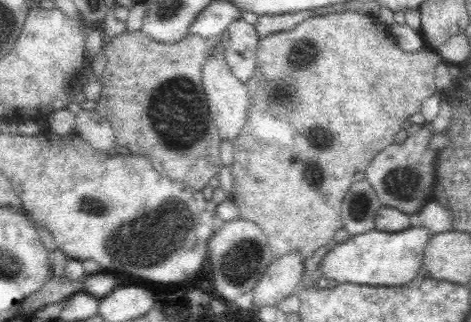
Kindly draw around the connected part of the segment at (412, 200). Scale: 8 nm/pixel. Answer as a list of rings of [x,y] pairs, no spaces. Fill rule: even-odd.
[[[423,123],[416,132],[408,133],[402,143],[392,143],[378,151],[366,167],[365,179],[375,190],[382,207],[392,207],[406,214],[414,214],[428,203],[433,195],[437,151],[428,148],[432,126]]]

